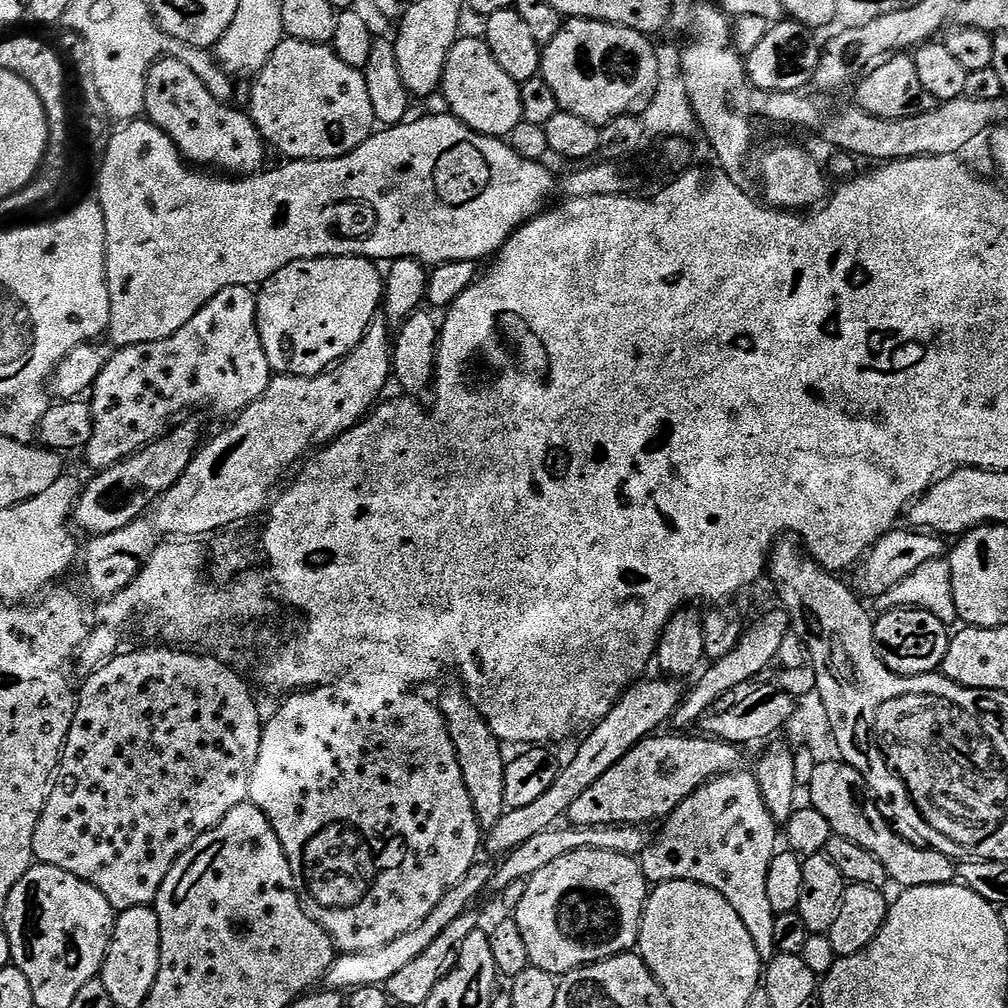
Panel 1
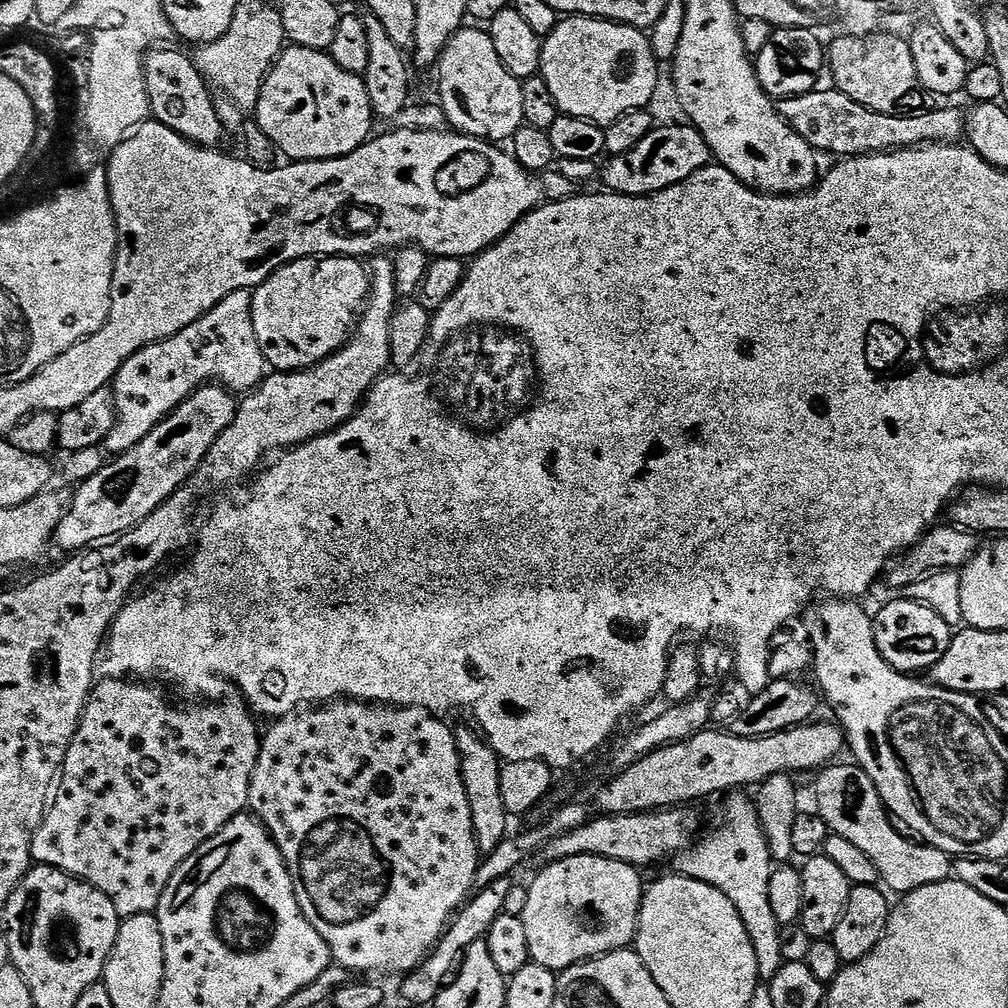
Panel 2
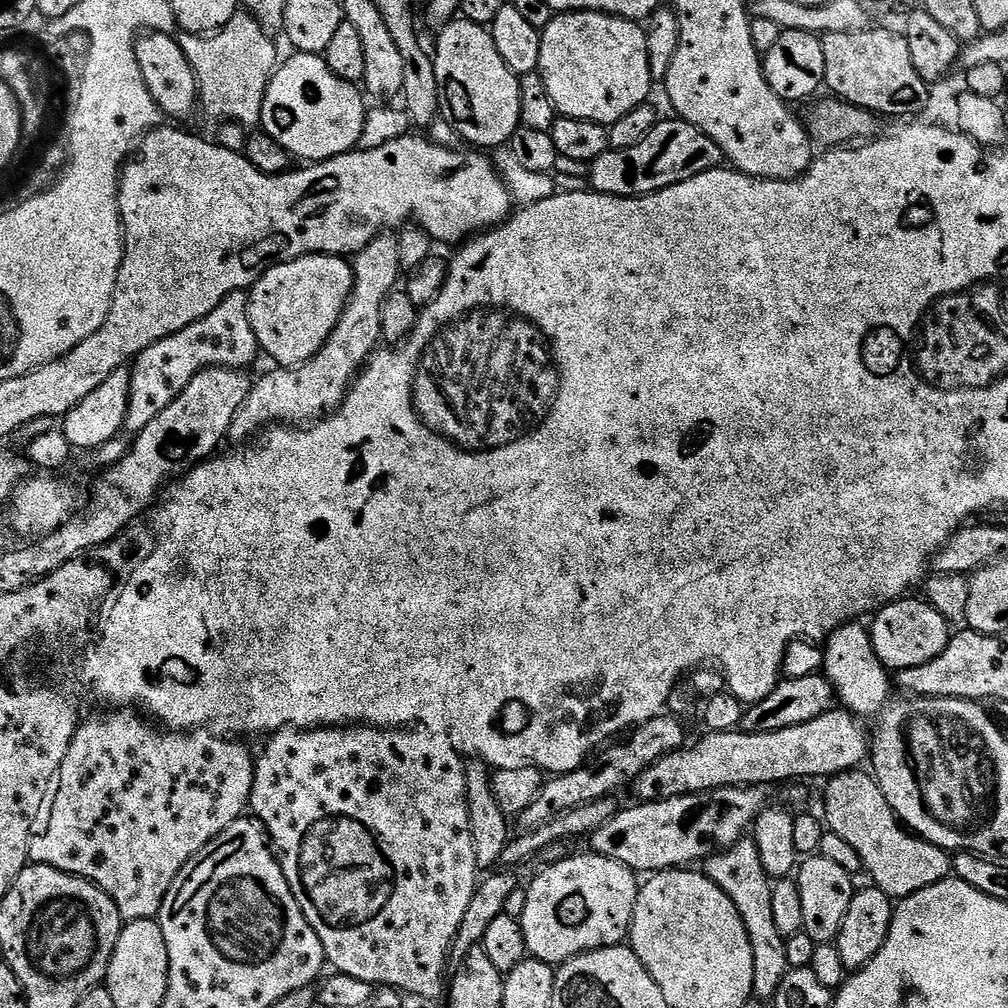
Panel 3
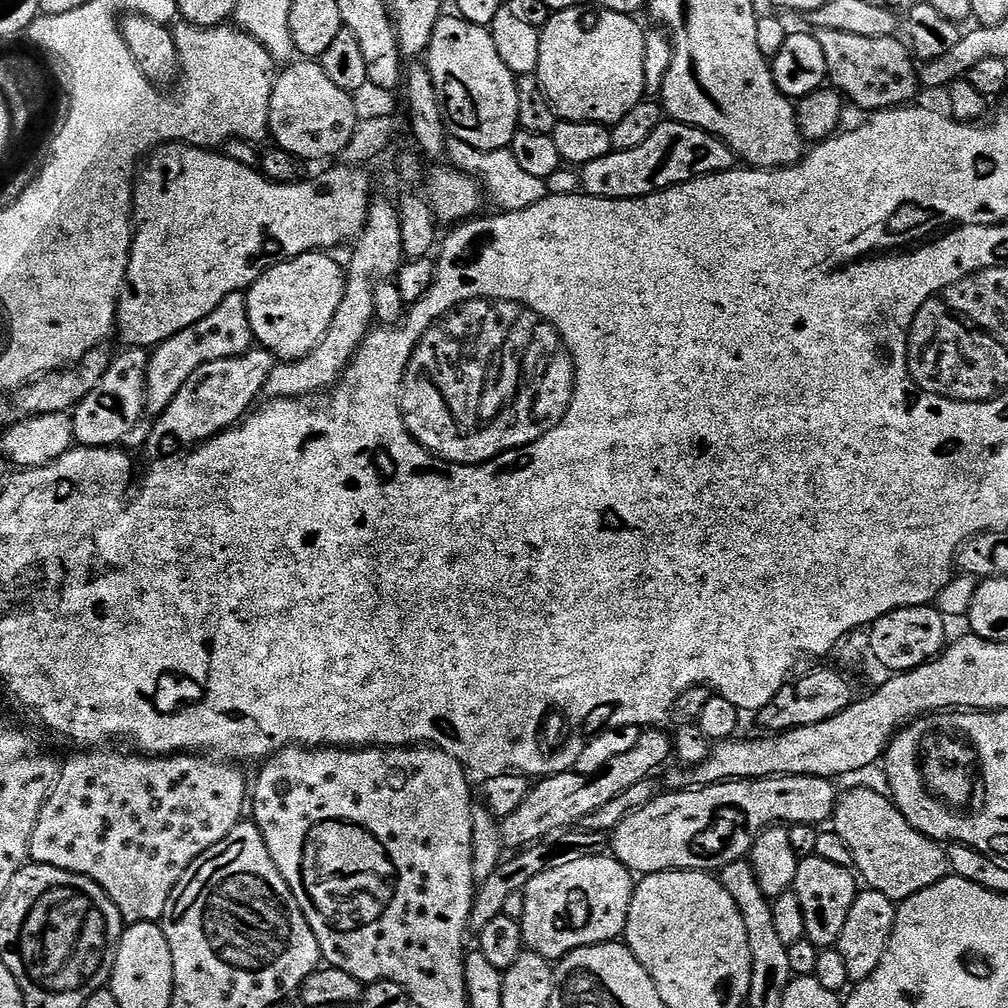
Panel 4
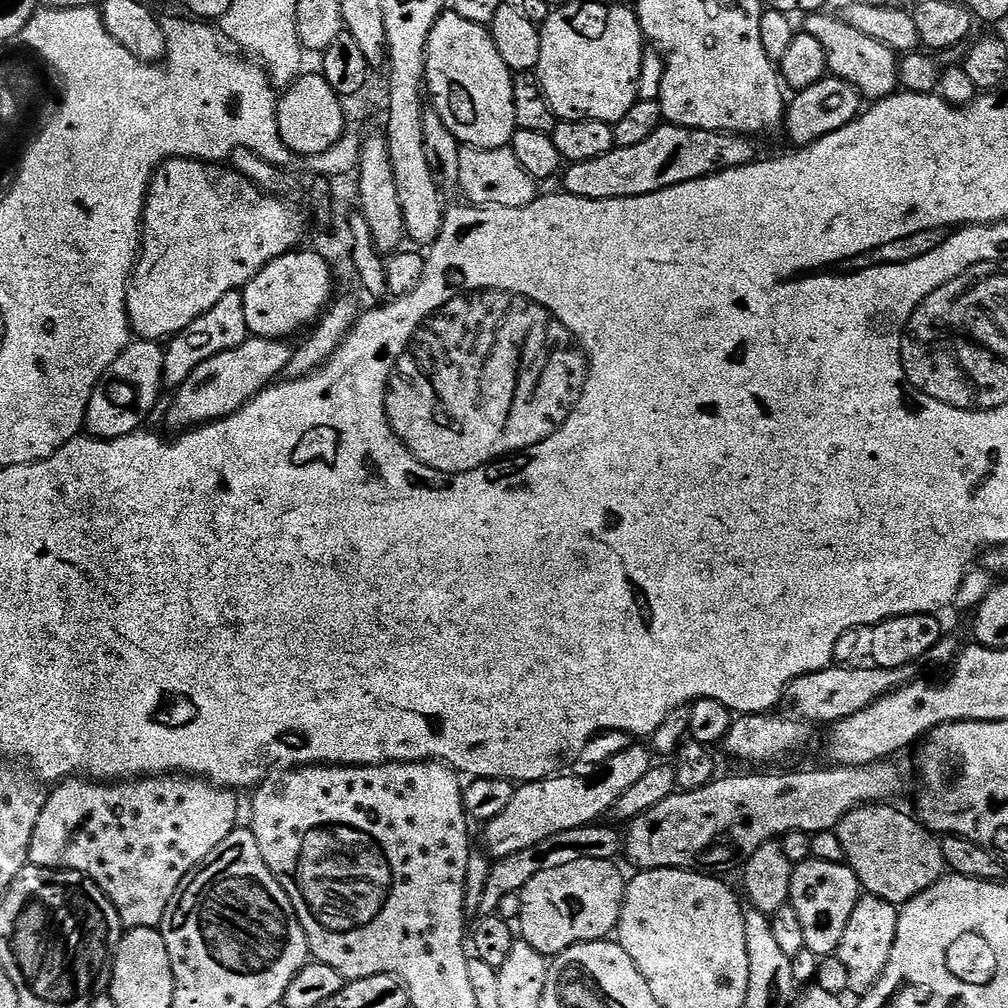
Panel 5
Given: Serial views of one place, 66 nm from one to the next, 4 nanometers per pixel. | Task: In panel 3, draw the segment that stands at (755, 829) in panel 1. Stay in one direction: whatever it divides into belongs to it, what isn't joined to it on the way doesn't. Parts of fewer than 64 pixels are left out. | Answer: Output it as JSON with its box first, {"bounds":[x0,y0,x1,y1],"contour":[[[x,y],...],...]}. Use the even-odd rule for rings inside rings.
{"bounds":[703,838,790,1001],"contour":[[[751,838],[739,840],[725,852],[718,852],[703,861],[703,871],[734,902],[738,914],[748,931],[754,954],[754,986],[753,997],[758,1001],[771,1001],[775,997],[778,986],[782,986],[782,978],[790,971],[786,962],[786,937],[778,934],[778,925],[774,923],[774,913],[770,903],[773,881],[762,866],[762,857],[758,855],[756,841]]]}

